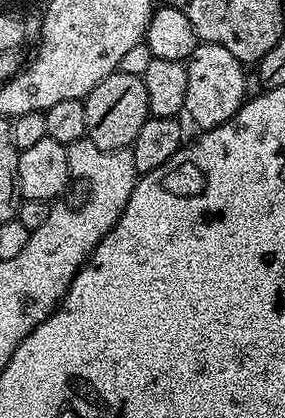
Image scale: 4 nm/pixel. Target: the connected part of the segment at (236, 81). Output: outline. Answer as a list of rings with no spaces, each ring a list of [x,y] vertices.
[[[201,42],[195,52],[191,52],[185,67],[187,72],[187,100],[184,113],[198,126],[198,131],[214,130],[216,126],[223,125],[242,104],[247,101],[243,92],[246,67],[227,48],[219,44]]]

